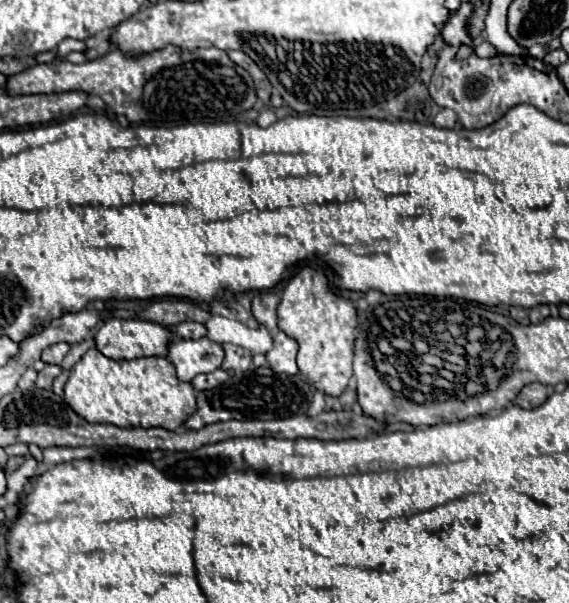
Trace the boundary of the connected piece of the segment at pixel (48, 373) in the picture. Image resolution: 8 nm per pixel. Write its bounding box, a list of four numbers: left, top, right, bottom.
[36,365,62,389]

